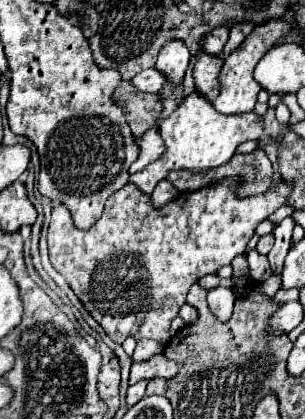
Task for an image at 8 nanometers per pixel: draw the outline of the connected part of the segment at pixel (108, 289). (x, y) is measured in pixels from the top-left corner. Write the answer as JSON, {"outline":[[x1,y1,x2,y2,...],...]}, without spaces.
{"outline":[[224,179,218,185,210,185,184,195,180,193,168,205,154,209,148,195,136,191,136,187,128,183,108,199,98,223,86,231,72,223,70,211,62,203,54,203,52,221,48,227,50,263,68,281,86,311,100,323,100,327,114,343,124,343,126,337,168,343,170,321,186,303,188,289,206,273,216,273,222,265,230,265,236,255,242,255,258,223,282,207,284,195,288,195,288,187,278,183,276,189,264,195,238,199,236,187,238,183,234,179]]}

